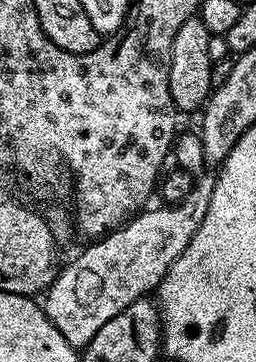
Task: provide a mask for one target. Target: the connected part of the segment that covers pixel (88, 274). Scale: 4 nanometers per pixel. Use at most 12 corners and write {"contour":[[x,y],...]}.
{"contour":[[215,177],[59,267],[50,324],[88,346],[194,240]]}

